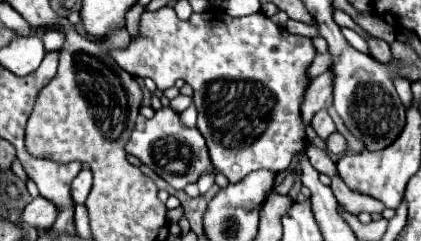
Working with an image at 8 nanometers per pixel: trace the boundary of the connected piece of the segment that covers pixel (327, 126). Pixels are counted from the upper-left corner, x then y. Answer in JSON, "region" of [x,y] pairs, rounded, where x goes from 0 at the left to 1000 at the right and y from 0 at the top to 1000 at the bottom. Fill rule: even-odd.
{"region":[[[774,452],[755,461],[755,469],[741,485],[736,527],[741,527],[741,535],[755,552],[755,568],[765,568],[765,577],[774,577],[779,560],[789,560],[789,552],[798,544],[793,502],[784,494],[784,477],[779,477],[779,461],[774,461]]]}

